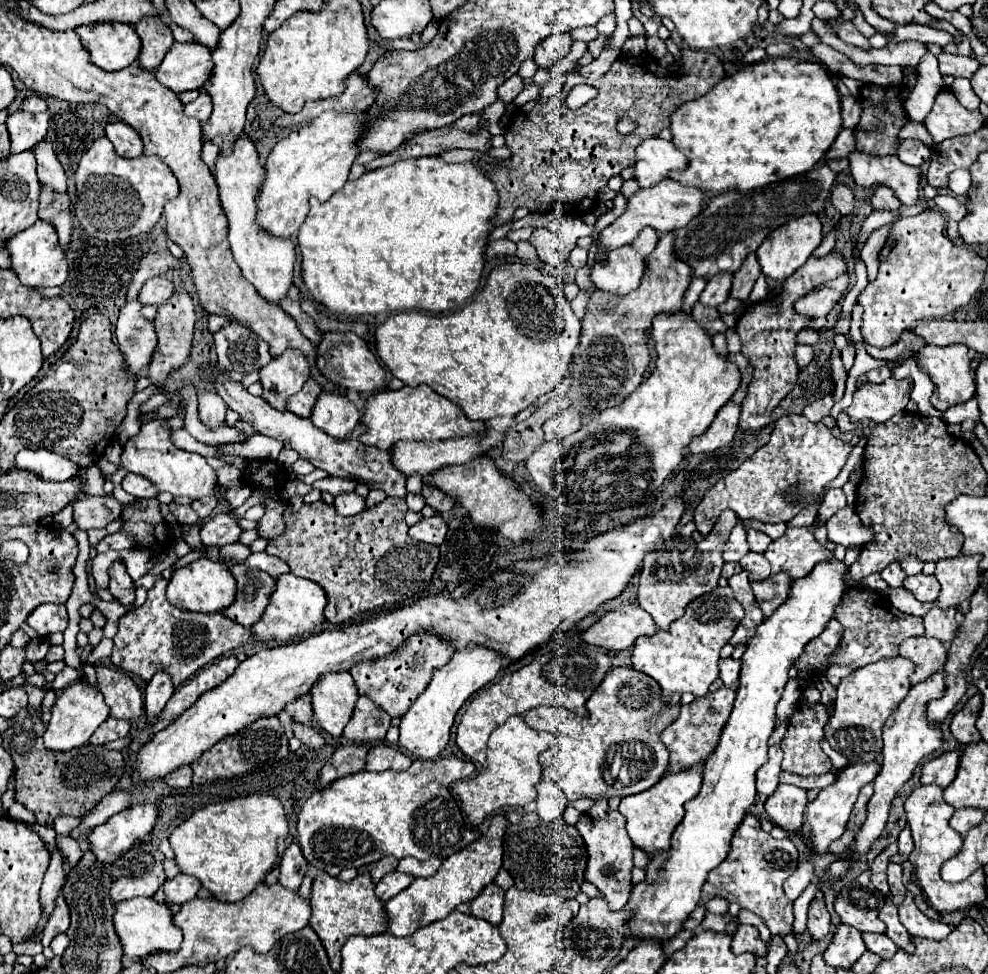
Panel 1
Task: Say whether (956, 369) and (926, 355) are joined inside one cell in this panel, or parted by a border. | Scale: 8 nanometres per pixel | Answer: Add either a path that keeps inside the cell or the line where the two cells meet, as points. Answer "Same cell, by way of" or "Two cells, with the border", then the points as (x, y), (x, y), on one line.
Same cell, by way of (957, 361)

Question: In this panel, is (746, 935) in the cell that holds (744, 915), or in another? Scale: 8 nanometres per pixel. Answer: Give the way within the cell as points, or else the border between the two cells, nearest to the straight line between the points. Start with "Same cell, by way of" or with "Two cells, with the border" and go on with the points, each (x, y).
Two cells, with the border (736, 924), (754, 925), (754, 927), (756, 927), (756, 929), (759, 931), (760, 937), (766, 943), (768, 943)

